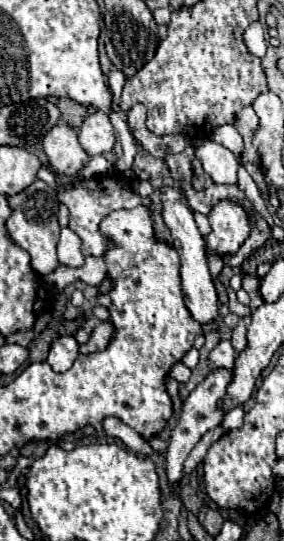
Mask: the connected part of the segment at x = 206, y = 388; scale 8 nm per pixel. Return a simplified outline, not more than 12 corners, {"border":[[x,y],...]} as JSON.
{"border":[[213,369],[183,401],[167,449],[167,481],[225,411],[233,369]]}

